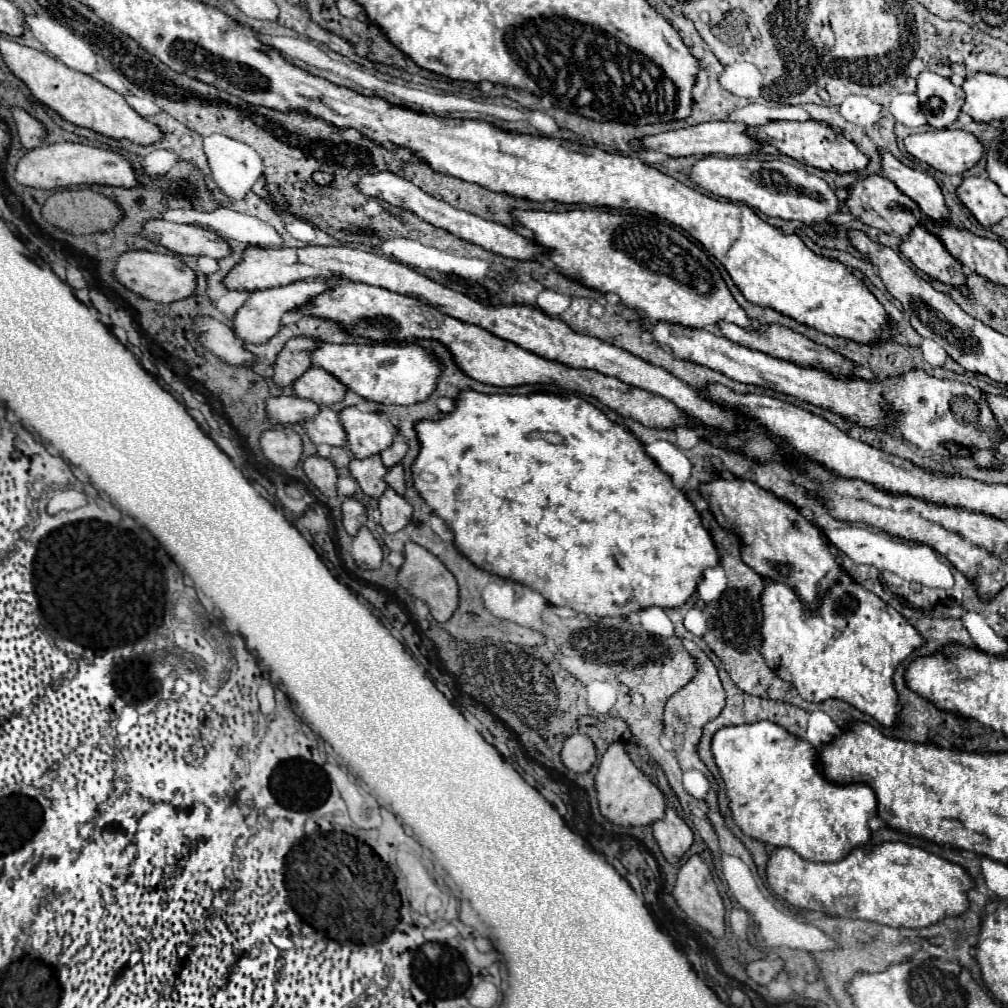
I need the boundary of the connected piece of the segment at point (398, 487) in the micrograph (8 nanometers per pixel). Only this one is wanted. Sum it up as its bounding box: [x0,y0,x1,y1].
[384,465,404,495]

